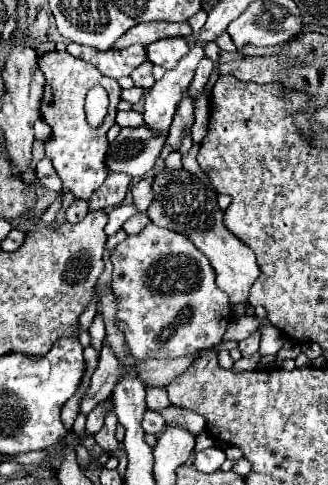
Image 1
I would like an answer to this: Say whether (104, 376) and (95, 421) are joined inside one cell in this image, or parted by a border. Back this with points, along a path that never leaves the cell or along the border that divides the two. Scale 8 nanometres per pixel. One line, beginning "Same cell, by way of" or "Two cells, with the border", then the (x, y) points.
Two cells, with the border (86, 415), (89, 414), (89, 412), (91, 412), (91, 410), (93, 410), (93, 408), (97, 406), (97, 404), (100, 401), (112, 397)

